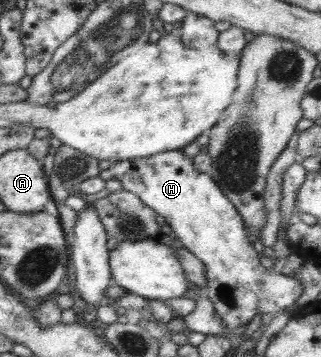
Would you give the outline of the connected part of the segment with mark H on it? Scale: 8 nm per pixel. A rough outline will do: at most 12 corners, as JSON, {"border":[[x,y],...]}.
{"border":[[183,148],[114,162],[202,261],[226,329],[299,300],[241,215]]}

